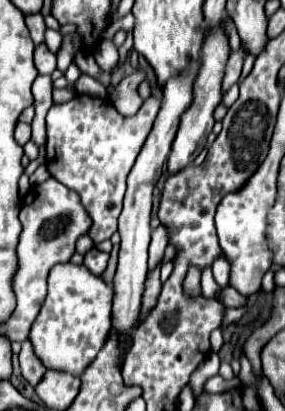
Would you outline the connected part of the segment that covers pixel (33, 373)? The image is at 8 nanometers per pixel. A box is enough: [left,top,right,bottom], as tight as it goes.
[20,338,44,386]

